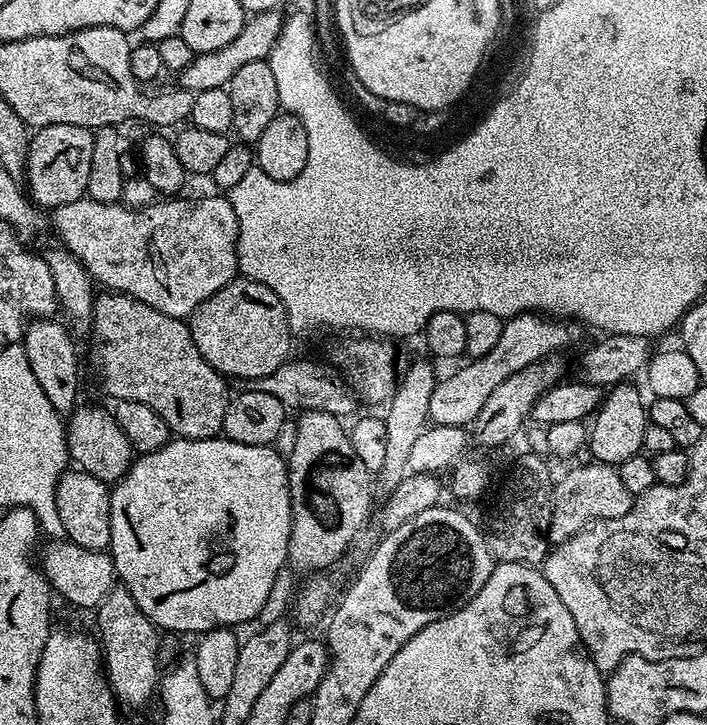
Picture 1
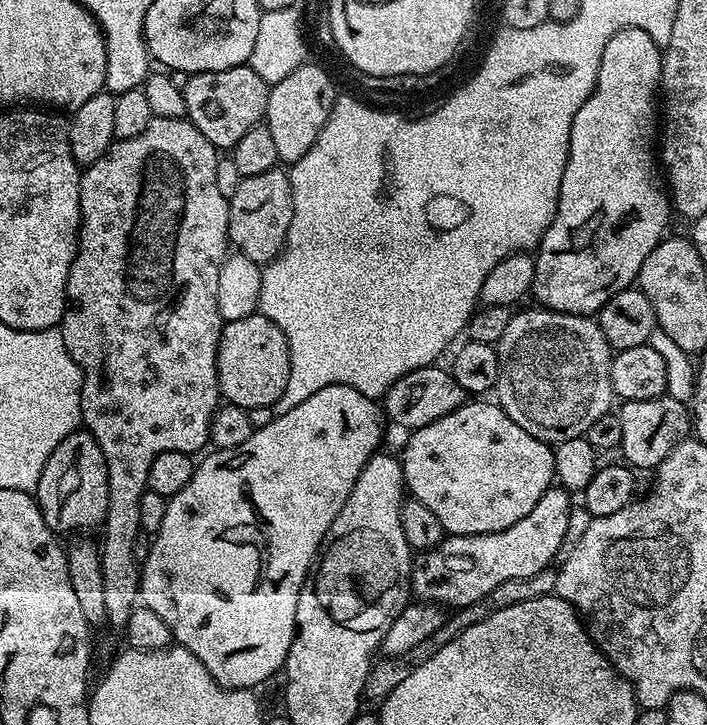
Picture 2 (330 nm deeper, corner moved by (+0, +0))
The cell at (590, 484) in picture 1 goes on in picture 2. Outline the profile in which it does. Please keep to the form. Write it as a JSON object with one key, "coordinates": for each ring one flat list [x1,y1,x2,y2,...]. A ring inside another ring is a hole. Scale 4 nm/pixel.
{"coordinates":[[552,570,534,574,528,580,511,580,510,582,502,582,502,586,494,586,494,590,490,590,490,594,486,594,486,598,482,598,465,608,455,609,445,619,444,624,438,626,438,630,434,630,434,634,430,634,430,638,425,638,420,645,414,646,414,650,406,650,406,654,384,656,377,659,368,672,363,699,365,701,376,700,375,702,383,702,390,694,390,690,397,688,408,675,414,674,414,670,418,670,418,666,422,666,422,662,428,661,429,658,434,658,434,654,438,654,438,650,442,650,442,646,454,642,454,638,458,638,458,634,462,634,462,630,470,630,470,626,482,622,490,614,494,614,498,610,506,610,506,606,518,606,518,602,530,602,534,598,547,596,555,593,555,591,556,572]]}

